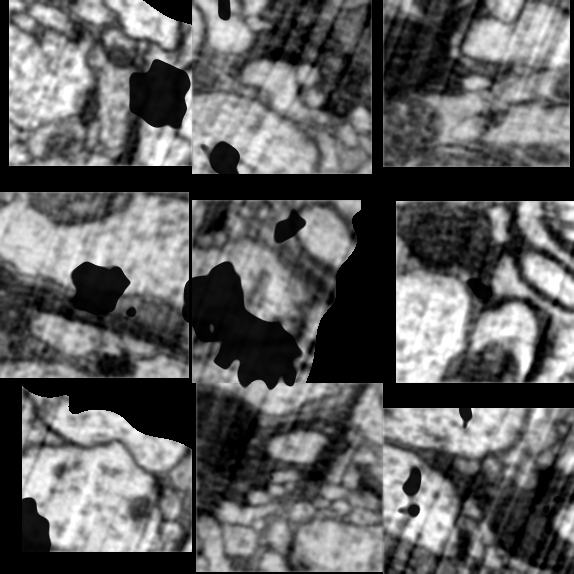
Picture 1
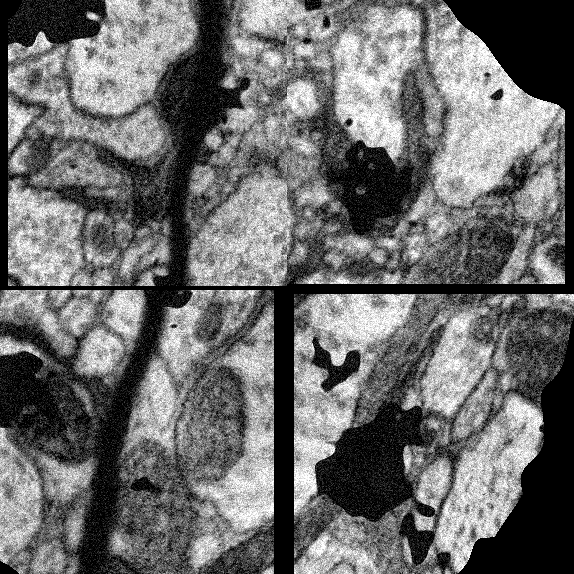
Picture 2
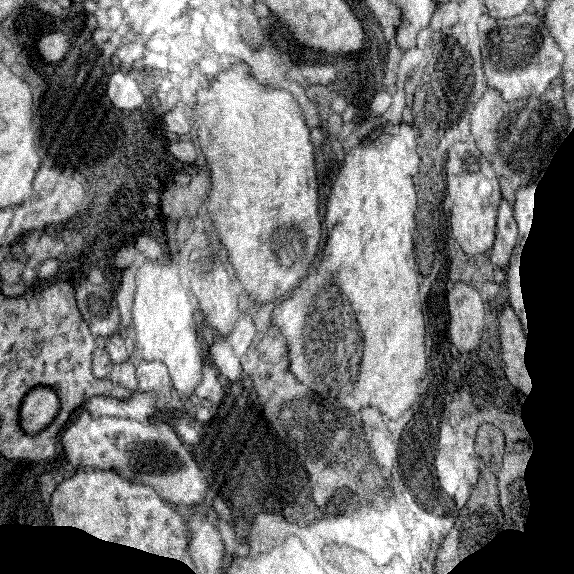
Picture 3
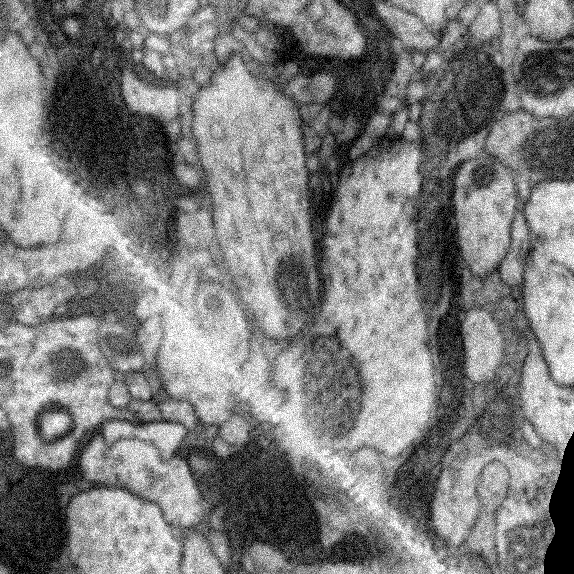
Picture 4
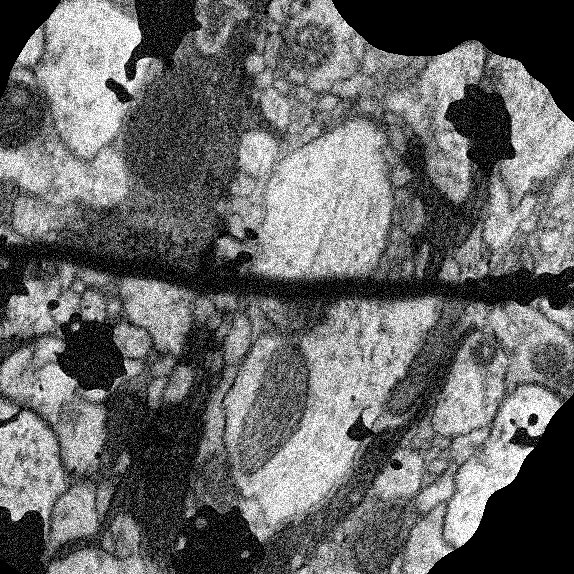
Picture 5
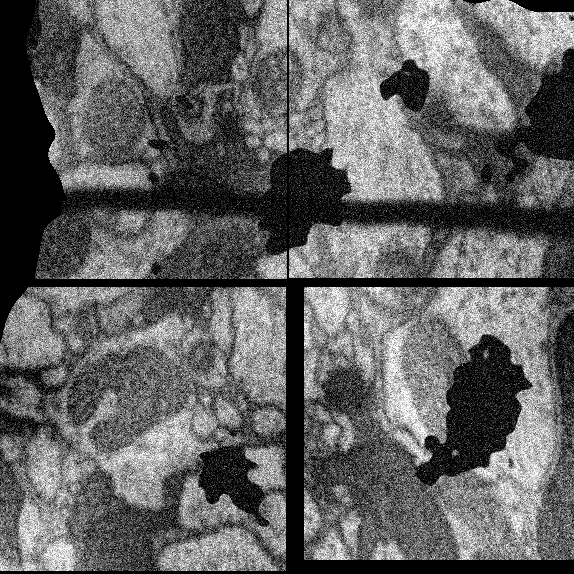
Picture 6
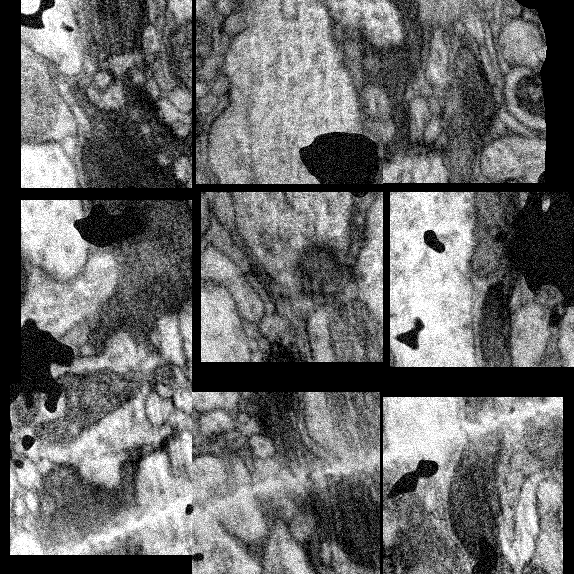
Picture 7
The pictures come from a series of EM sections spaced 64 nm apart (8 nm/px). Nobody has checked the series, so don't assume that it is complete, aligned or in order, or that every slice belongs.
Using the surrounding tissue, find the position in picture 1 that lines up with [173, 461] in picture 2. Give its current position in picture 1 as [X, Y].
[433, 141]

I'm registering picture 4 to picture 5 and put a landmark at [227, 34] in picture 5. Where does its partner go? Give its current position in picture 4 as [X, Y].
[84, 19]

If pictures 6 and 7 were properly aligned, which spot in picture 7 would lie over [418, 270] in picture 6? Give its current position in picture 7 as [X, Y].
[345, 266]

